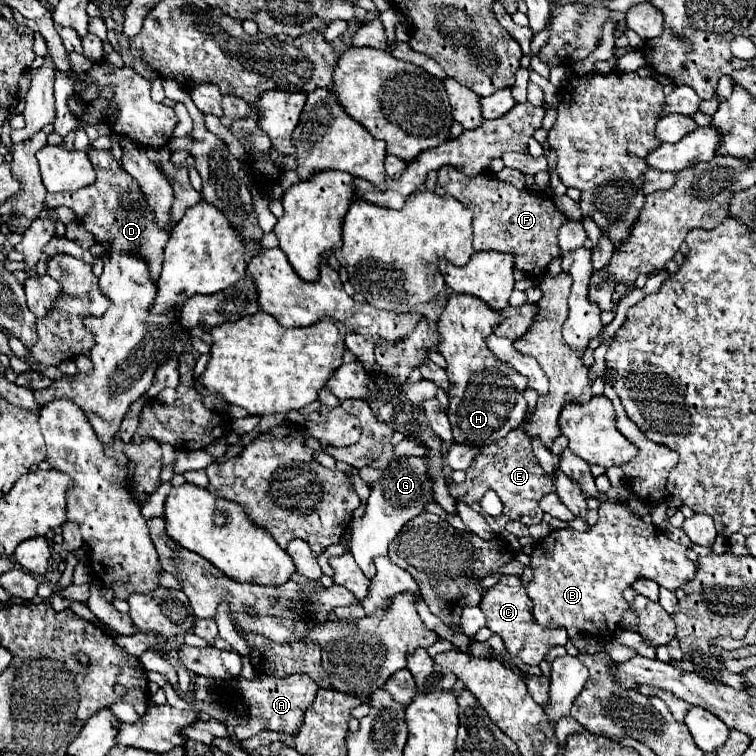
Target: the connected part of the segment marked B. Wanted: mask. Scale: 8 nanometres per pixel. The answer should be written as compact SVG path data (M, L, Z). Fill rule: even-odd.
M612 500L602 502L598 514L600 514L598 522L586 532L576 532L572 528L550 532L550 536L546 536L542 542L536 544L530 556L530 568L534 570L534 578L526 586L526 592L534 604L532 616L544 628L564 626L570 638L578 638L578 634L588 634L598 640L612 638L620 628L620 620L629 606L622 592L634 580L648 578L668 590L676 590L696 574L696 564L686 558L688 546L672 542L654 524L644 524L642 518L634 516L626 504Z

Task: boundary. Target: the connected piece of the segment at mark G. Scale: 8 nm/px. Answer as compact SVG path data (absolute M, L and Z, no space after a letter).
M394 458L378 480L372 486L372 494L368 500L366 516L356 518L350 524L350 554L354 556L356 564L362 568L368 580L374 578L374 558L380 554L388 554L388 544L394 542L402 526L424 512L424 506L434 502L432 488L428 480L428 460L426 458Z

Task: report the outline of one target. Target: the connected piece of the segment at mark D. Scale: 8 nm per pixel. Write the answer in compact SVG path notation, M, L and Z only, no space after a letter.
M88 148L90 160L98 160L98 178L92 186L84 186L76 192L66 192L66 198L62 198L62 192L46 194L48 206L68 206L76 212L78 220L86 226L86 230L94 236L98 244L104 244L108 252L130 252L146 258L146 264L150 266L150 278L154 282L160 276L162 266L162 252L164 244L168 242L170 228L162 228L154 222L154 212L150 206L146 206L146 198L140 190L140 186L122 170L122 166L114 160L110 150L94 150Z

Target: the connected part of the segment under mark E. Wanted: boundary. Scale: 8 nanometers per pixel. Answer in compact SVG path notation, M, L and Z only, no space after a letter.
M518 428L512 430L506 438L498 440L494 444L482 446L478 456L474 458L470 470L466 470L466 480L462 484L458 484L458 490L456 490L454 482L450 482L448 488L450 488L452 498L456 498L460 502L466 502L472 510L480 508L480 498L484 496L486 490L494 490L504 504L504 512L498 518L492 518L486 512L482 516L486 518L486 522L492 526L492 530L496 534L500 534L504 530L508 520L518 520L526 526L540 524L544 512L540 510L538 502L542 500L542 496L546 496L554 490L550 476L540 468L534 452L532 452L530 438Z

